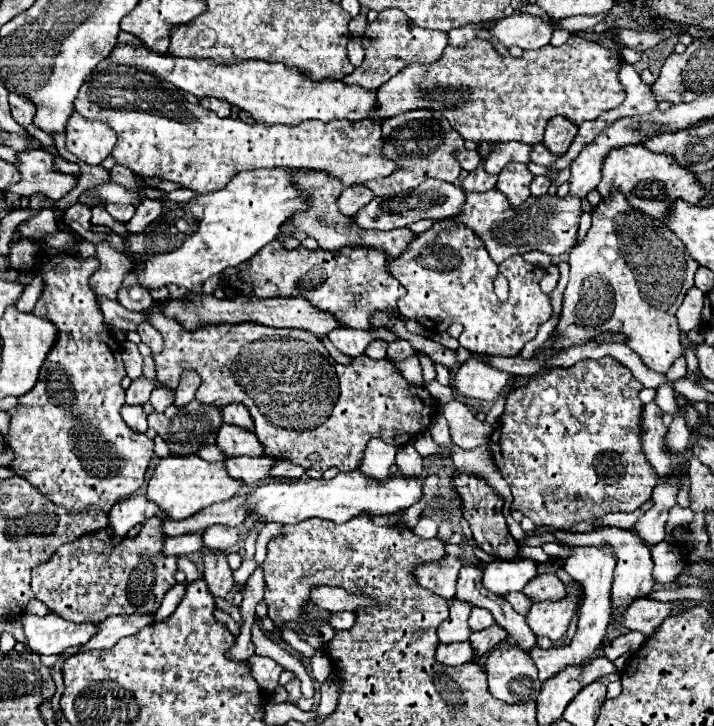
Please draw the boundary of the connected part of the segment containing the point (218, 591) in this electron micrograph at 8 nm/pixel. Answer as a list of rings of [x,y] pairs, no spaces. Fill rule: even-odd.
[[[224,554],[218,556],[204,556],[204,580],[208,584],[208,590],[214,598],[226,598],[230,588],[234,586],[232,570],[226,562]]]

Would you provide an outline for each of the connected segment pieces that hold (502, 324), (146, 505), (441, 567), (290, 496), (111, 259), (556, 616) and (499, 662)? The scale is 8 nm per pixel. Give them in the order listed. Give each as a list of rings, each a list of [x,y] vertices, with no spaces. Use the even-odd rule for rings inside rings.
[[[450,220],[436,222],[430,230],[418,234],[398,260],[388,262],[388,268],[408,290],[398,302],[402,316],[420,322],[430,332],[446,332],[448,322],[460,322],[464,332],[458,342],[472,354],[518,356],[524,344],[536,336],[538,326],[552,316],[550,298],[540,290],[542,268],[528,264],[520,254],[496,264],[470,228],[450,224]],[[498,274],[504,274],[510,284],[506,302],[494,294]]]
[[[132,494],[126,500],[120,500],[114,504],[108,512],[108,528],[112,530],[110,544],[120,544],[122,538],[126,538],[128,530],[136,524],[144,522],[146,518],[152,518],[158,514],[158,506],[150,500],[146,500],[142,494]]]
[[[446,554],[446,558],[442,558],[440,562],[428,562],[418,566],[416,580],[432,594],[450,600],[454,598],[456,592],[456,578],[460,568],[462,568],[462,558],[454,558]]]
[[[352,470],[352,472],[338,472],[338,476],[330,480],[306,480],[306,482],[268,482],[256,486],[246,498],[246,520],[242,526],[246,530],[254,530],[262,524],[298,524],[306,518],[318,516],[328,518],[336,524],[344,524],[350,518],[358,516],[360,512],[370,514],[392,514],[396,510],[404,510],[416,504],[422,498],[422,484],[416,478],[406,476],[392,476],[386,482],[374,482],[372,478]]]
[[[98,244],[96,256],[100,260],[100,268],[90,276],[90,290],[96,294],[96,298],[116,300],[122,280],[130,270],[130,260],[108,244]]]
[[[578,586],[568,588],[566,600],[560,602],[534,602],[526,614],[526,624],[536,636],[548,636],[552,642],[564,638],[570,618],[578,602]]]
[[[516,644],[496,646],[486,664],[490,694],[506,704],[518,704],[536,698],[540,690],[538,670],[528,652]]]

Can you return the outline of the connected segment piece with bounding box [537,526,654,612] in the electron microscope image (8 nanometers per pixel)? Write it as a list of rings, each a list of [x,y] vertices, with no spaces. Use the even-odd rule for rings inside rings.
[[[537,527],[542,534],[553,534],[560,538],[560,542],[566,544],[584,544],[584,546],[596,546],[604,548],[608,546],[616,556],[616,570],[614,570],[614,586],[612,586],[612,598],[614,598],[614,612],[620,612],[636,598],[642,598],[652,592],[654,578],[652,578],[652,558],[650,548],[640,540],[640,536],[634,530],[622,530],[622,528],[600,528],[592,532],[564,532],[564,530],[548,531],[546,527]]]

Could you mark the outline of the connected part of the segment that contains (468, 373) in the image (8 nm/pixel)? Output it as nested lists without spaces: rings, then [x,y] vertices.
[[[466,360],[456,374],[452,374],[454,390],[466,398],[480,398],[480,400],[494,400],[504,386],[508,384],[510,376],[480,360]]]

